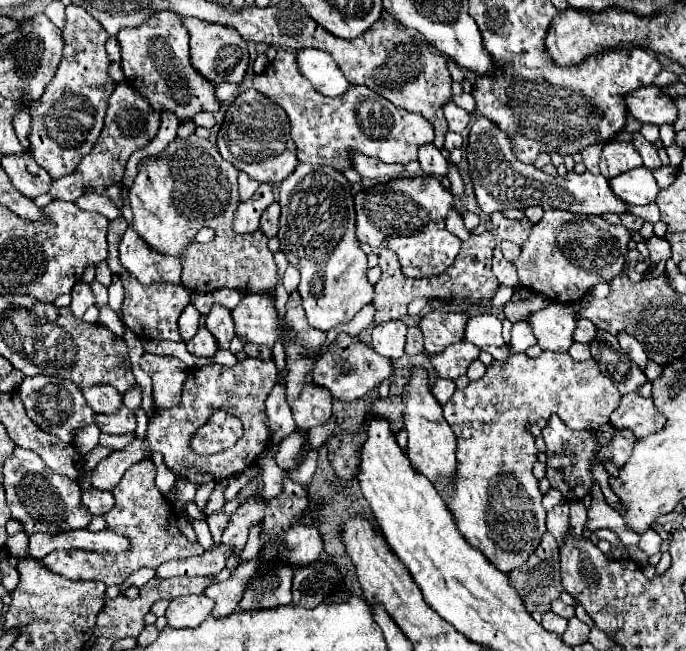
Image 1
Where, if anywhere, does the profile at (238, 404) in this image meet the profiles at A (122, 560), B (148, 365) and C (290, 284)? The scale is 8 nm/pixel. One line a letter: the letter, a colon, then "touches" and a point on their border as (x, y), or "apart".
A: touches (124, 473)
B: touches (180, 395)
C: apart

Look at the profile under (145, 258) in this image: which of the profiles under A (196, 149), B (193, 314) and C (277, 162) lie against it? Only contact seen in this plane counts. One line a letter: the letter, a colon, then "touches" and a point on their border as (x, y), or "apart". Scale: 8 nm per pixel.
A: touches (152, 248)
B: apart
C: apart

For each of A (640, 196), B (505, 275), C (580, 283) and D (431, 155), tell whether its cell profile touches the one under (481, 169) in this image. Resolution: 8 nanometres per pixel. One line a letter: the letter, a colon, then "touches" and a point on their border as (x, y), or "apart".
A: touches (614, 193)
B: apart
C: touches (572, 212)
D: apart

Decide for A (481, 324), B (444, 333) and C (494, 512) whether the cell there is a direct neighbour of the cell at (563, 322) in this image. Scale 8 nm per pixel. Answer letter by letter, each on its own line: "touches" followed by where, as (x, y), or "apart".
A: apart
B: apart
C: touches (555, 351)

